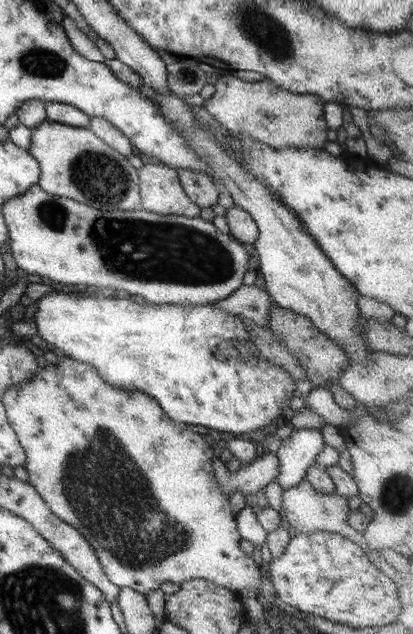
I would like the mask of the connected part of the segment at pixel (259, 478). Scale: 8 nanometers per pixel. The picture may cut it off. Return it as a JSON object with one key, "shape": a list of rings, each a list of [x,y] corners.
{"shape":[[[264,453],[262,457],[258,457],[258,461],[254,459],[235,472],[228,470],[226,463],[220,458],[214,457],[213,477],[218,483],[219,491],[228,498],[235,492],[244,496],[256,494],[275,482],[279,471],[280,461],[277,455],[271,453]]]}

